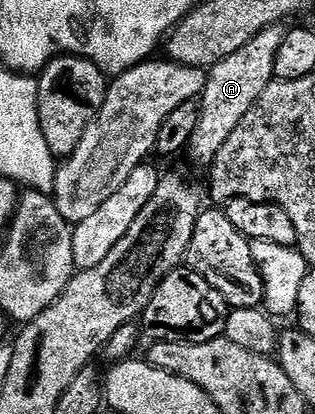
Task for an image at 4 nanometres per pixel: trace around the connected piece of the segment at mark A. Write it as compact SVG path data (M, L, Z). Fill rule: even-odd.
M283 24L269 26L249 38L241 50L211 65L203 87L199 121L189 143L189 151L197 163L210 165L220 150L228 147L233 133L246 121L249 113L258 105L264 90L272 84L275 76L275 52L283 41L284 31Z

